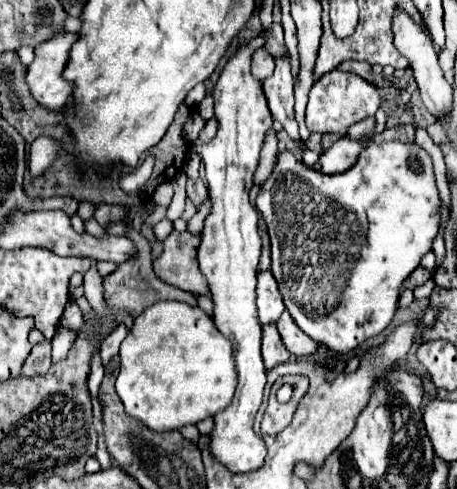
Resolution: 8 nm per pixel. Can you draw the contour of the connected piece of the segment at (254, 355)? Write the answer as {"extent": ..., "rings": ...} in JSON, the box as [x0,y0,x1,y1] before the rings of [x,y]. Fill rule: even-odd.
{"extent":[191,37,273,471],"rings":[[[265,37],[253,39],[241,47],[225,65],[215,89],[215,117],[219,131],[209,143],[193,143],[191,151],[201,157],[207,171],[211,211],[201,231],[201,245],[197,251],[199,269],[209,283],[213,299],[213,319],[217,329],[231,339],[239,385],[231,405],[215,415],[215,429],[211,431],[211,453],[229,471],[253,471],[261,467],[265,459],[265,443],[253,431],[253,419],[263,399],[263,387],[267,381],[265,365],[261,363],[261,321],[257,319],[255,285],[257,265],[261,253],[261,237],[257,233],[259,215],[249,203],[249,189],[253,187],[253,175],[259,167],[259,153],[271,131],[273,119],[261,89],[261,81],[251,75],[251,53],[263,47]]]}

